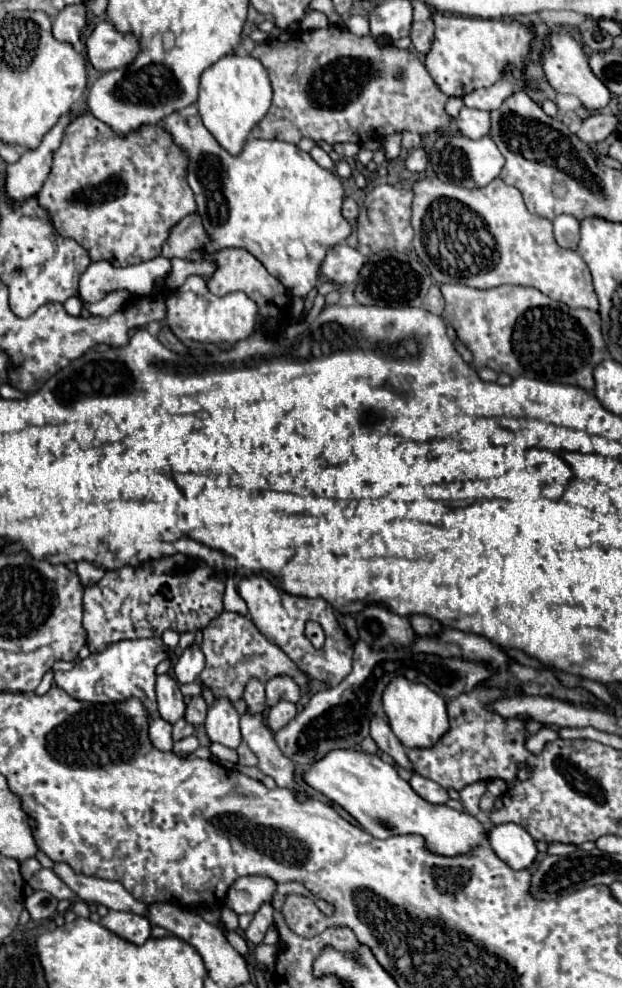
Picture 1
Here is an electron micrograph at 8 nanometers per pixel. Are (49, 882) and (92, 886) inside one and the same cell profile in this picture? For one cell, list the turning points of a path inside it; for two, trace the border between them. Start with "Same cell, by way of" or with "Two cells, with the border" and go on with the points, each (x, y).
Two cells, with the border (52, 869), (55, 875), (75, 893), (76, 897)

